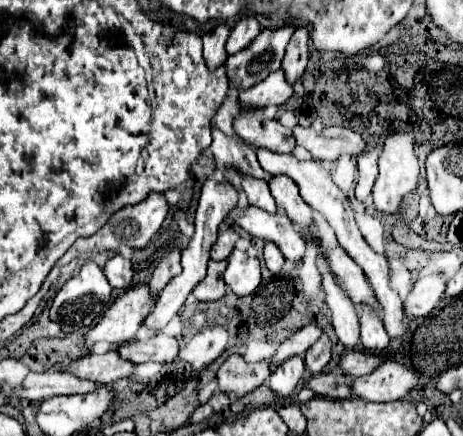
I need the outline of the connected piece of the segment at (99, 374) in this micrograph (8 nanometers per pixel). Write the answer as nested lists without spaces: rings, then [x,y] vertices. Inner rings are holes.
[[[110,350],[106,354],[88,354],[72,362],[72,374],[86,380],[96,382],[116,382],[122,378],[128,378],[136,370],[136,364],[120,358],[116,350]]]

